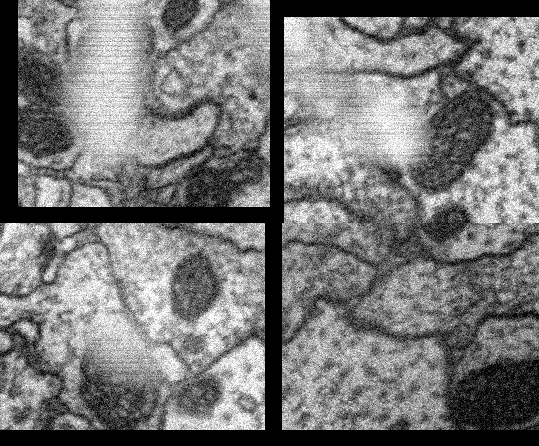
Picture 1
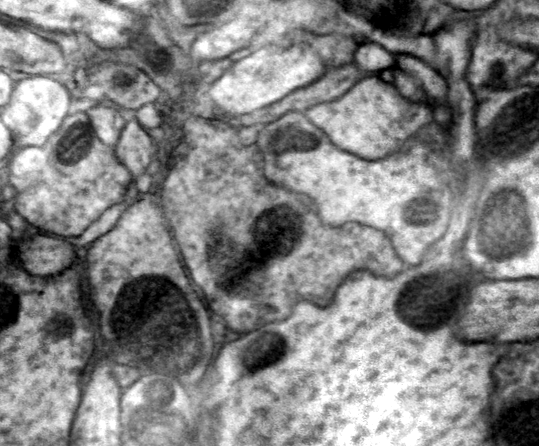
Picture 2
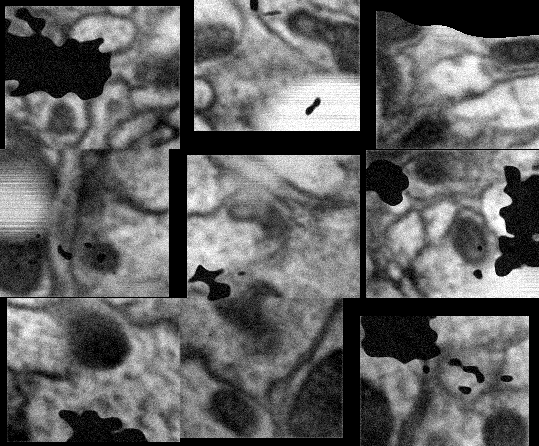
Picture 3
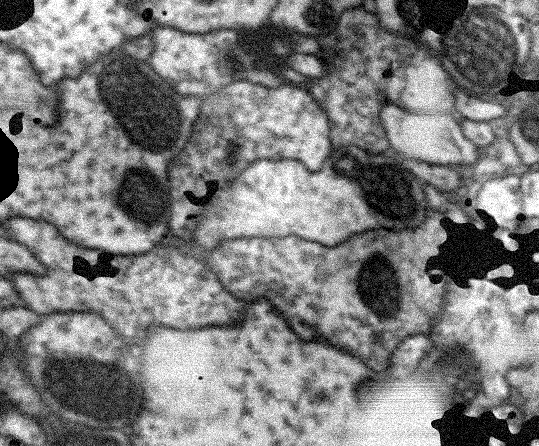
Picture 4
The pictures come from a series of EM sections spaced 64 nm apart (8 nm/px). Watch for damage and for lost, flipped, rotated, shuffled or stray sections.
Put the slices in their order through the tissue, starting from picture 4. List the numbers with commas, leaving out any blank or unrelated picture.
4, 1, 3, 2

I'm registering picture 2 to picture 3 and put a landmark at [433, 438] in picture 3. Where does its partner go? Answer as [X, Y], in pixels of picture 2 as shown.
[68, 324]

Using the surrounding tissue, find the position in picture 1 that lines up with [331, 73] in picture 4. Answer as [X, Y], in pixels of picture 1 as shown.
[261, 82]

